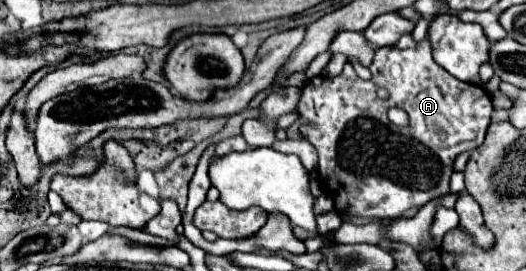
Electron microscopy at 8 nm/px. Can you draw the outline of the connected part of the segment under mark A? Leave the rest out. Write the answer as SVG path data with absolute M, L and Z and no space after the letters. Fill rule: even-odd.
M404 35L398 43L394 43L392 47L382 47L378 49L376 53L376 59L370 67L372 71L372 79L370 81L362 81L356 71L352 69L350 63L344 65L344 71L338 75L338 77L314 77L310 79L302 89L300 89L300 99L296 103L296 111L298 111L298 117L300 119L306 119L306 121L312 121L314 125L300 125L300 133L304 135L304 139L308 139L316 151L318 151L318 157L320 157L320 163L318 163L318 173L322 177L322 183L326 187L328 193L332 193L334 197L334 203L336 203L336 209L340 209L342 213L350 213L350 215L358 215L358 217L400 217L406 209L412 209L412 207L420 207L420 205L426 205L428 201L436 199L436 197L442 197L442 195L448 195L448 181L450 181L450 175L454 171L454 159L462 153L462 151L470 151L470 149L476 149L480 147L480 143L484 141L486 137L486 129L490 125L490 119L492 119L492 99L490 95L478 87L478 85L470 85L470 83L464 83L464 81L458 81L456 77L448 75L442 67L436 67L434 59L432 59L432 47L428 43L428 39L420 41L420 43L414 43L414 39L410 35ZM380 87L386 87L390 97L388 101L382 101L378 99L376 91ZM390 107L400 107L408 113L408 125L406 127L396 127L390 123L388 119L388 109Z

